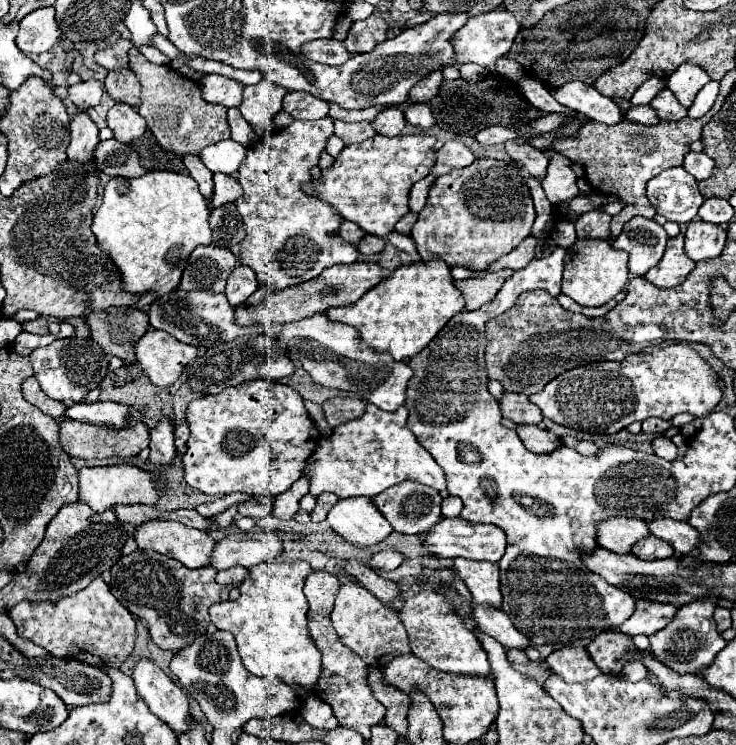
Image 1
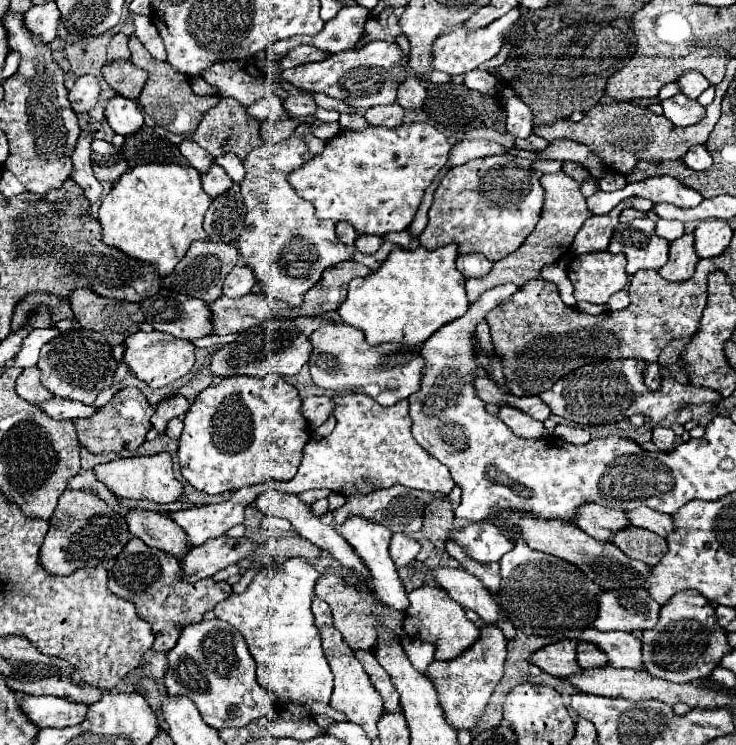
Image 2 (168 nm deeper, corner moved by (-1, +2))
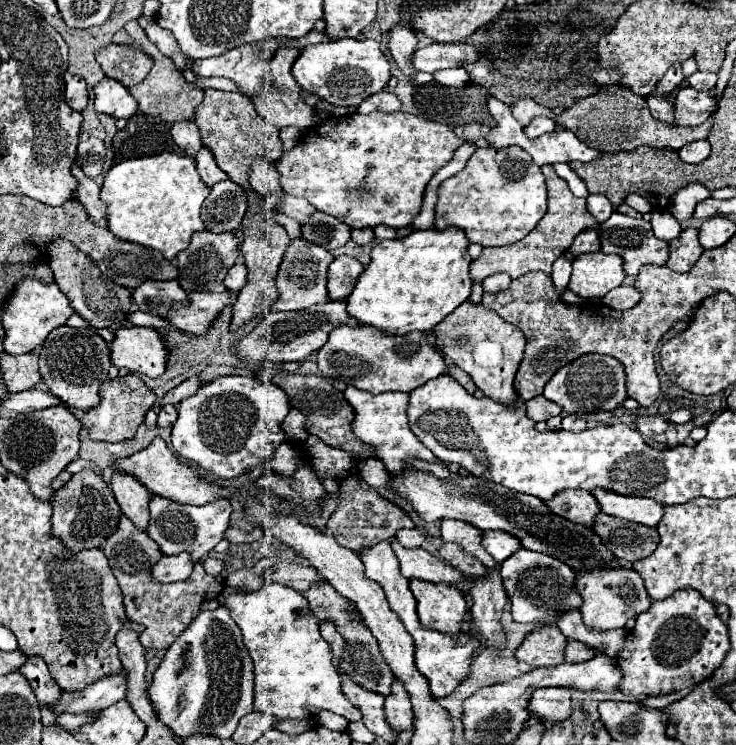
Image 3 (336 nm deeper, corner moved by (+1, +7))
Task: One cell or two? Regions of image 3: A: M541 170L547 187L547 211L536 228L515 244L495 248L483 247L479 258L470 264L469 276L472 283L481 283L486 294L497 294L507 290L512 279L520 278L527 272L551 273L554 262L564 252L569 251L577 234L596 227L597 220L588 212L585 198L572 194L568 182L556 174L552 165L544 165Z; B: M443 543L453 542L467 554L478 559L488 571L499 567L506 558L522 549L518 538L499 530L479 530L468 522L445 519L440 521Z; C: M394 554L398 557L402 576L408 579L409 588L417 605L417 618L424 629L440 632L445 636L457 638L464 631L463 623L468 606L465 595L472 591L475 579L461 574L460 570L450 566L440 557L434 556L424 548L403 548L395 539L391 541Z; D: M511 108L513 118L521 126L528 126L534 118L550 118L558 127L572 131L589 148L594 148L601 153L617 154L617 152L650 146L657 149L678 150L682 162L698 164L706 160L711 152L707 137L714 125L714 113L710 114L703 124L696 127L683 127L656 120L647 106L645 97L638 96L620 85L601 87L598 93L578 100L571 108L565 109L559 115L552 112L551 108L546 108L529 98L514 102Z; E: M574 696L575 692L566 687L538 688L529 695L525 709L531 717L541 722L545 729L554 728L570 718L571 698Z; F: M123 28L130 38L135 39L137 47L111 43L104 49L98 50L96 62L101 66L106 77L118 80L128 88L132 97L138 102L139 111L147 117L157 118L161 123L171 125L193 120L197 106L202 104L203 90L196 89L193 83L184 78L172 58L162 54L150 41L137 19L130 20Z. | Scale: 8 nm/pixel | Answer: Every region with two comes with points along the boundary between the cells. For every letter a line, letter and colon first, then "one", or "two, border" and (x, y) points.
A: two, border (511, 279), (504, 272), (499, 272), (488, 275), (480, 282)
B: two, border (483, 530), (480, 534), (480, 544), (499, 563)
C: two, border (409, 581), (412, 578), (417, 578), (437, 584), (446, 584), (465, 594)
D: two, border (706, 139), (689, 141), (679, 151)
E: one
F: two, border (137, 46), (152, 60), (152, 64), (146, 75), (129, 89)

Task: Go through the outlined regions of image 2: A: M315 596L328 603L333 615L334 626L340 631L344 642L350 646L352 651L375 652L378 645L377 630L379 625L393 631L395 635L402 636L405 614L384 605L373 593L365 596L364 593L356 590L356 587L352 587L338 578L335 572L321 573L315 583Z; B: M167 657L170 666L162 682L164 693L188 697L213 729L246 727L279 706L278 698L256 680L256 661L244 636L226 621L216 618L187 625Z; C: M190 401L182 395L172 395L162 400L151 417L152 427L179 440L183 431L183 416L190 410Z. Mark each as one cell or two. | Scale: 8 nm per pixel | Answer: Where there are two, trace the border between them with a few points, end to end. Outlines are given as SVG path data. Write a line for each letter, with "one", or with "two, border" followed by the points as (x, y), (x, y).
A: one
B: one
C: two, border (182, 416), (175, 416), (171, 419), (165, 426), (165, 432)

